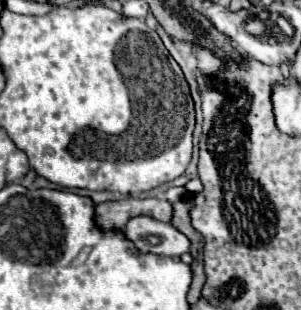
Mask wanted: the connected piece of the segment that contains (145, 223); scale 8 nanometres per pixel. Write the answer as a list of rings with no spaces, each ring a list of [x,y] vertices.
[[[148,216],[130,218],[122,232],[142,254],[180,256],[190,248],[190,240],[172,224],[162,224]]]

